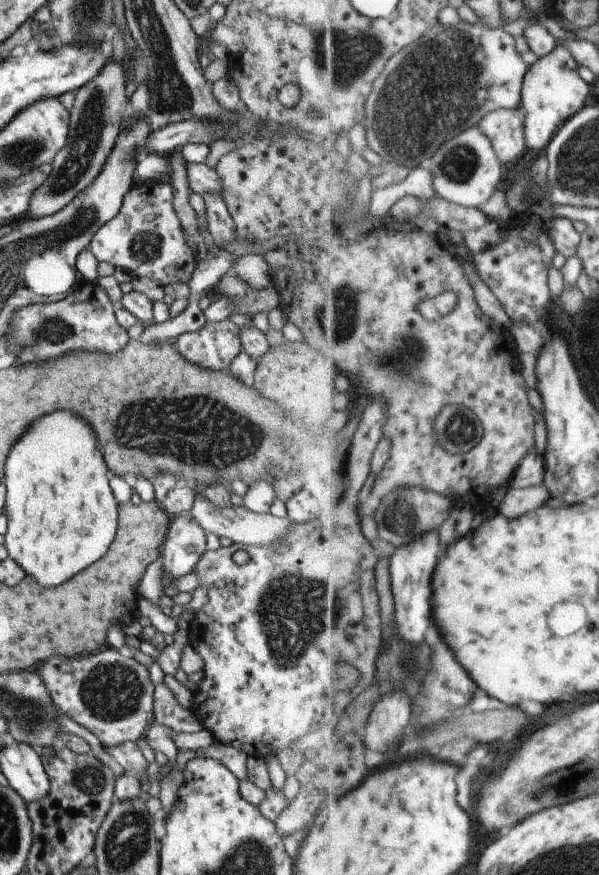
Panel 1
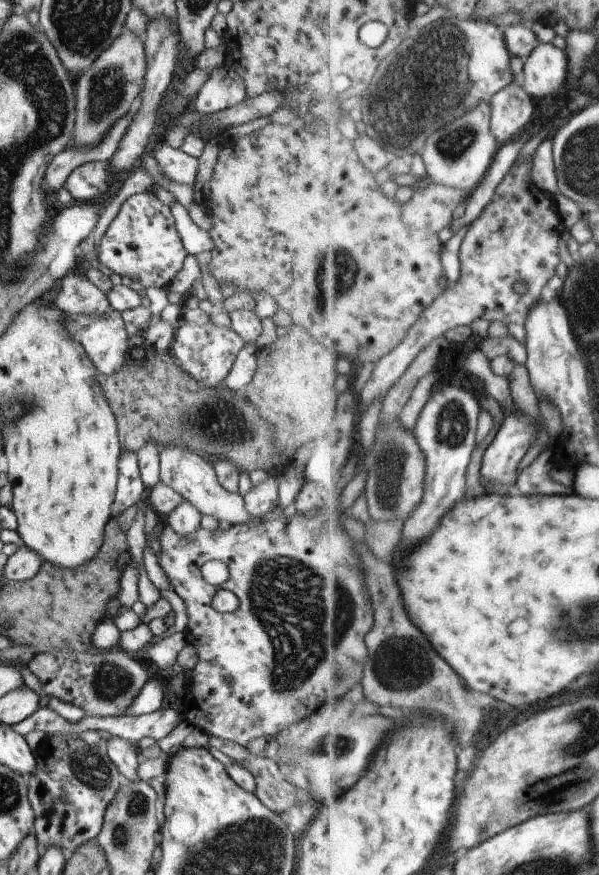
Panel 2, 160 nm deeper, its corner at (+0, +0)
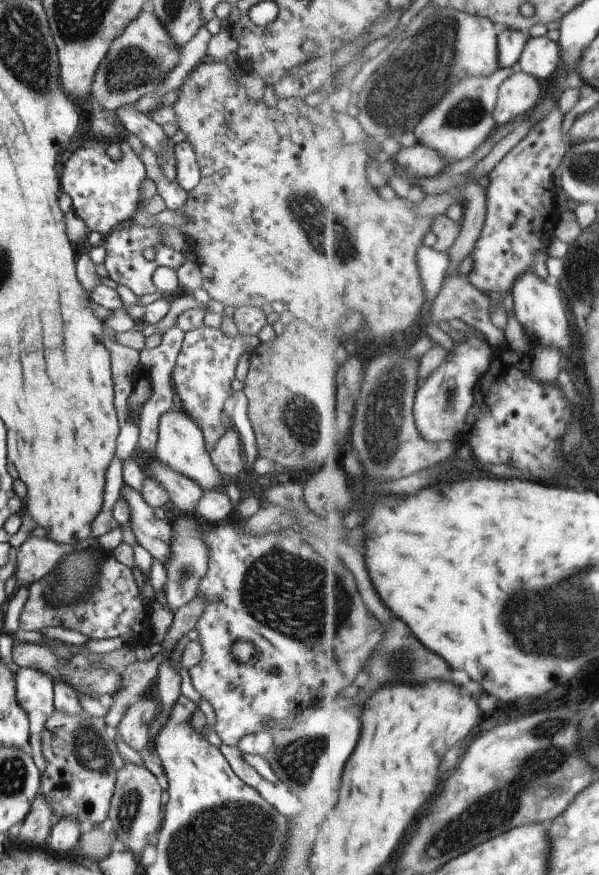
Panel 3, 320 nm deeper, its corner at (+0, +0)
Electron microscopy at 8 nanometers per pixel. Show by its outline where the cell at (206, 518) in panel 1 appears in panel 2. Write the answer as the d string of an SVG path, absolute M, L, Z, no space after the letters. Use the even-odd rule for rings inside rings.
M171 443L159 447L158 480L163 481L179 493L200 512L201 516L209 515L215 517L217 522L225 522L230 525L247 523L250 520L251 515L245 510L242 496L238 492L230 493L220 487L212 462L195 451Z

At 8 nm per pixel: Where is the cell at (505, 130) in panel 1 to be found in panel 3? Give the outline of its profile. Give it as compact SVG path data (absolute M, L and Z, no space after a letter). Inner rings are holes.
M521 69L500 86L494 117L499 124L526 118L541 102L541 82L535 75Z

